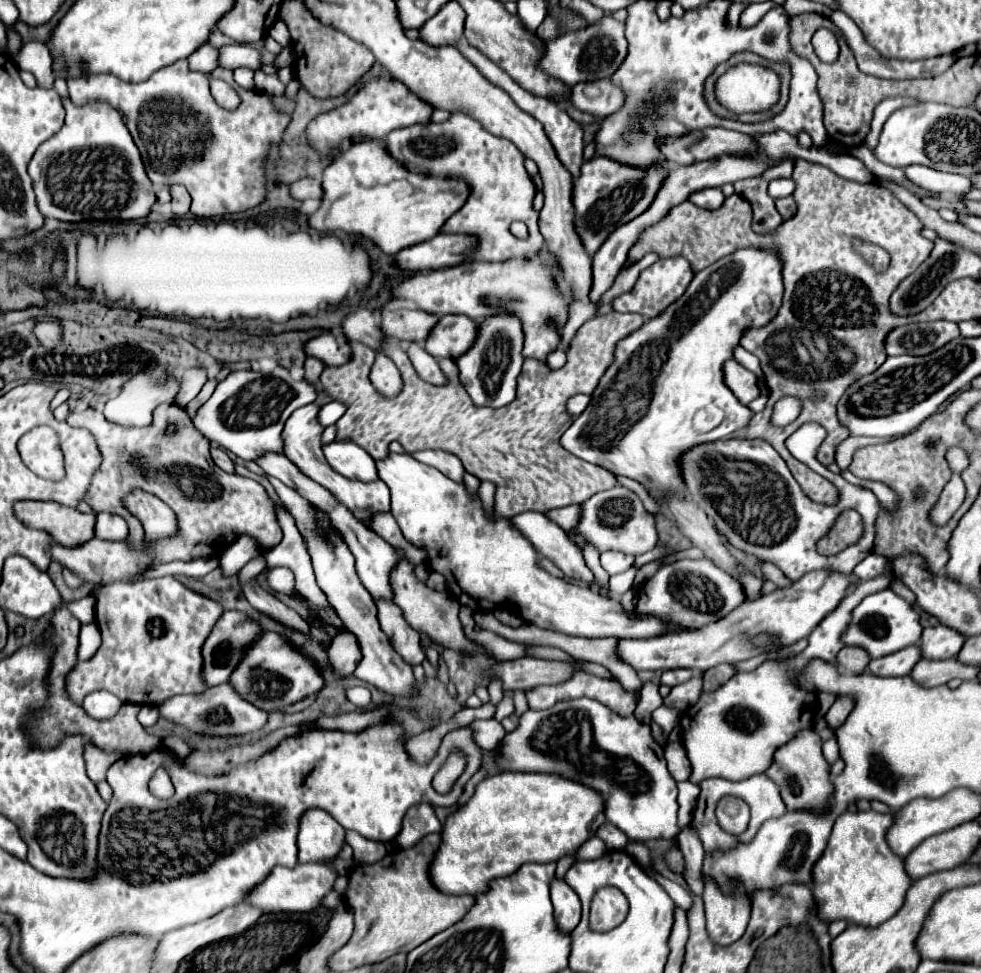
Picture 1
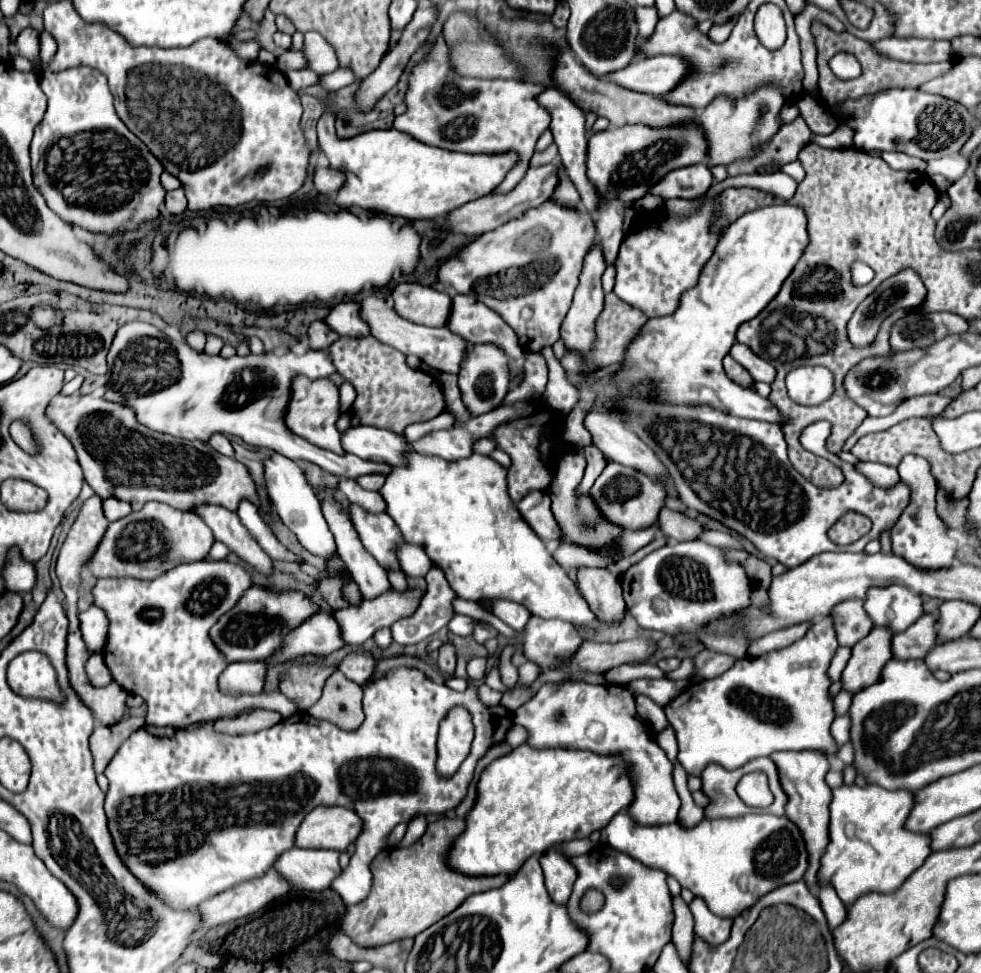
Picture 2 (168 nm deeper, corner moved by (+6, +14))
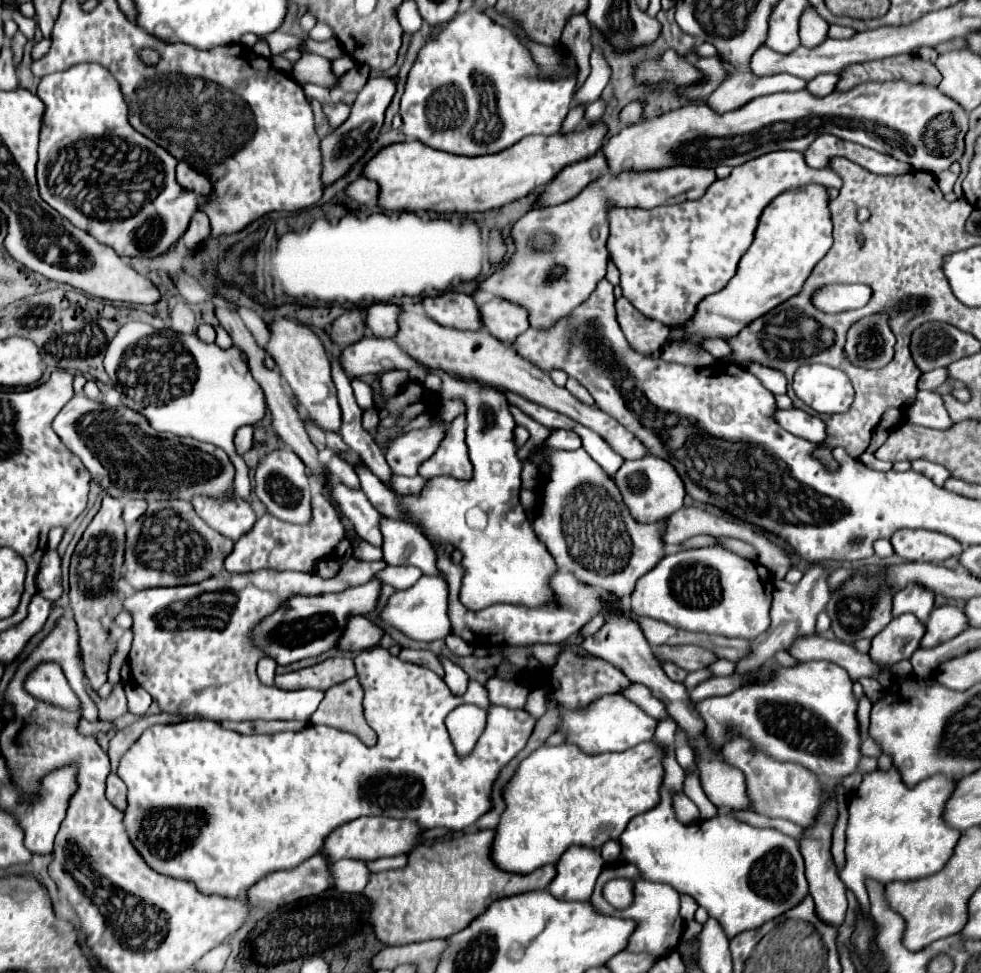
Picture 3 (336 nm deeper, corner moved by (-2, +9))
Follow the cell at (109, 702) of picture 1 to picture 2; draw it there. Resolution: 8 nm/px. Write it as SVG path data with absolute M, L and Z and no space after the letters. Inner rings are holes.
M93 653L93 655L87 659L85 671L87 671L87 679L89 679L89 683L91 683L93 687L105 687L105 685L109 685L109 683L113 681L101 653Z

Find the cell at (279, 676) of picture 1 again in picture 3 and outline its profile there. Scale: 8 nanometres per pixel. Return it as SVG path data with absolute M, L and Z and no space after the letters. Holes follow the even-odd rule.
M363 616L351 618L337 648L343 652L361 652L361 650L377 646L381 642L381 638L383 638L383 630L377 624L373 624L371 620L363 618Z

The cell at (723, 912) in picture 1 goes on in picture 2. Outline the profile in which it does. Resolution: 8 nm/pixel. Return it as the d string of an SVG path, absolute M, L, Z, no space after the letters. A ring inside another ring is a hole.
M695 897L689 907L691 907L691 913L695 917L695 933L699 937L703 937L707 943L719 945L729 937L729 931L733 925L731 917L713 915L701 897Z

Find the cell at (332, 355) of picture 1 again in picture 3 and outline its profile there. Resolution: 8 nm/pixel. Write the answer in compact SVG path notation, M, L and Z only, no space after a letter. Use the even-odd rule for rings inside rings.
M379 302L373 304L365 310L365 320L367 320L367 332L375 338L393 338L399 330L399 314L401 314L401 306L397 304L389 304L389 302Z

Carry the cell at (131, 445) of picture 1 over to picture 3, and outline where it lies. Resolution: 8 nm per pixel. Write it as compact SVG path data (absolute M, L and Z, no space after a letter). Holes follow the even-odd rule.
M75 396L57 414L53 430L63 438L63 444L81 458L91 472L93 482L103 486L113 498L141 498L141 500L191 500L197 494L225 498L233 496L235 468L227 454L193 438L179 438L173 434L155 432L147 418L127 408L103 408L87 396Z

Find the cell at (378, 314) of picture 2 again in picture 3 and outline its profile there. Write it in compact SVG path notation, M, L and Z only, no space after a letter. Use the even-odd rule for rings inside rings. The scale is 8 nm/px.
M403 312L401 330L397 332L395 340L405 352L413 354L417 360L421 360L423 364L435 370L443 370L449 374L471 374L469 378L481 378L483 382L505 386L507 390L513 390L515 394L521 394L531 402L567 414L569 418L581 422L583 426L597 430L597 434L601 434L609 444L613 444L613 450L617 450L617 454L621 454L625 460L637 460L647 454L645 446L641 446L641 442L637 442L637 438L633 438L633 434L629 434L629 430L625 430L619 422L613 422L609 414L601 412L597 406L585 406L583 402L577 402L577 398L573 398L567 388L555 386L549 374L535 368L531 362L525 362L521 356L517 356L513 348L501 344L487 330L477 330L477 332L453 330L453 328L439 326L437 322L433 322L423 314Z

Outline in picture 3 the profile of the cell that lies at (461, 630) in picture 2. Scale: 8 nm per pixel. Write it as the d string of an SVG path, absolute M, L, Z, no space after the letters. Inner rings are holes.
M421 576L415 586L409 590L397 590L385 610L381 612L383 622L395 626L403 634L407 634L413 640L433 642L439 638L445 638L449 634L449 618L447 618L447 582L443 576Z

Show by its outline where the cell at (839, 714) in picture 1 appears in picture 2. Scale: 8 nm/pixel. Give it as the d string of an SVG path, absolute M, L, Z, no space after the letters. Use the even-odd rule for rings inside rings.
M873 629L865 639L861 639L855 647L853 647L853 653L851 653L851 659L841 675L841 683L843 683L843 691L849 691L849 693L857 693L861 689L865 689L867 685L873 685L873 681L877 681L879 673L881 673L881 665L885 665L887 659L891 659L891 653L889 653L889 641L893 635L887 633L889 629Z

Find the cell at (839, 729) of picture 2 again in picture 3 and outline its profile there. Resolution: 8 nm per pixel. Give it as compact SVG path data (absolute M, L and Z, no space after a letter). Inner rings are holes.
M861 698L859 700L859 710L857 710L857 720L861 720L861 734L865 736L867 734L867 726L869 726L869 712L871 712L871 702L869 698Z

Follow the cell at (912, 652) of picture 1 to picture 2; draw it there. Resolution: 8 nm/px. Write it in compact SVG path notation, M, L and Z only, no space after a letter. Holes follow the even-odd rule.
M923 615L909 629L893 635L891 655L899 661L923 659L929 653L929 649L937 643L935 637L937 637L935 635L935 615Z

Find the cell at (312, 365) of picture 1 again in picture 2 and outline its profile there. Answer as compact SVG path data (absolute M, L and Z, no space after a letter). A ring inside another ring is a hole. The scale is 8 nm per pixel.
M315 321L311 327L309 327L309 349L315 349L315 351L323 351L327 349L335 339L339 339L337 333L333 333L323 321Z

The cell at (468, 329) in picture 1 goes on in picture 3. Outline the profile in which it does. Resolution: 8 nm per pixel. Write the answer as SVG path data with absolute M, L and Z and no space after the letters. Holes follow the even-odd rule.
M493 298L481 306L481 318L485 328L501 342L513 342L529 328L529 312L509 300Z

